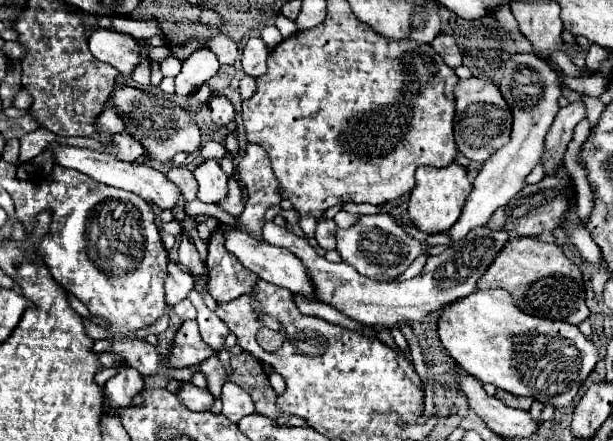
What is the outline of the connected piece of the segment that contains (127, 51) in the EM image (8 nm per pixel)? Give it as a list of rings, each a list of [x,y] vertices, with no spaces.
[[[98,29],[90,35],[88,43],[98,61],[116,67],[122,75],[132,75],[132,71],[140,65],[140,49],[130,35]]]

